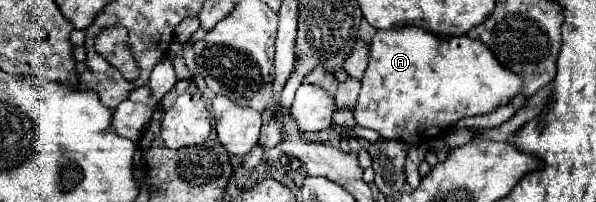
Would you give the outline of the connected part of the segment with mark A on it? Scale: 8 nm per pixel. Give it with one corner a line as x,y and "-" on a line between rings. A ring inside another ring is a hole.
399,27
389,31
377,31
371,41
371,61
361,79
361,93
355,105
355,121
361,127
377,131
385,139
401,141
407,145
419,145
443,135
457,121
473,115
485,115
501,105
507,105
519,95
519,75
509,73
497,63
495,55
485,49
481,41
461,37
439,37
419,27

